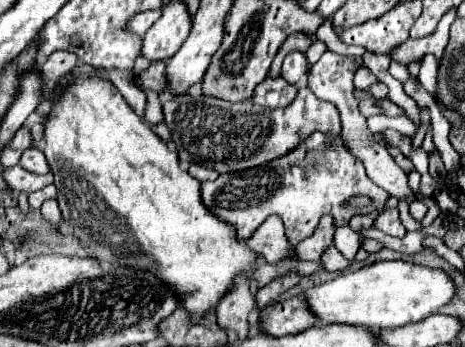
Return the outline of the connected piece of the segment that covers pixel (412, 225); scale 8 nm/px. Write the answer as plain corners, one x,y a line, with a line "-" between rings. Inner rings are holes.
400,202
398,210
400,210
400,220
402,220
402,224
404,224
406,230
420,230
420,228
422,228
420,222
416,222
416,220
408,214
408,204
406,204
406,202

